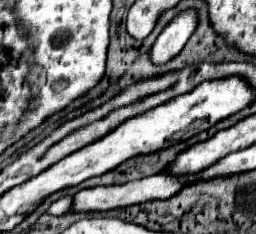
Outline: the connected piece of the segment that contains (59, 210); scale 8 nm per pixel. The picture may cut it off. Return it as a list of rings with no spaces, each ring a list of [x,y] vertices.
[[[61,197],[59,201],[55,201],[55,203],[49,207],[49,213],[51,213],[51,215],[57,215],[57,217],[67,215],[67,213],[71,213],[71,203],[73,203],[71,197]]]

